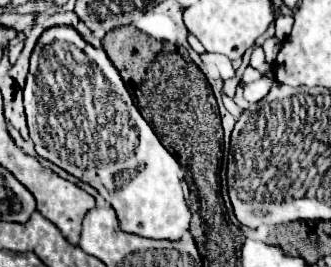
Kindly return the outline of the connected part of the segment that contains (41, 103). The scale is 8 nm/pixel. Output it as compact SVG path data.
M55 25L41 33L33 49L31 79L35 87L39 87L39 63L51 59L57 61L53 89L47 83L47 91L25 91L27 125L37 155L95 187L117 211L125 233L167 241L183 239L191 219L181 189L183 169L141 117L107 53L87 43L75 27Z

